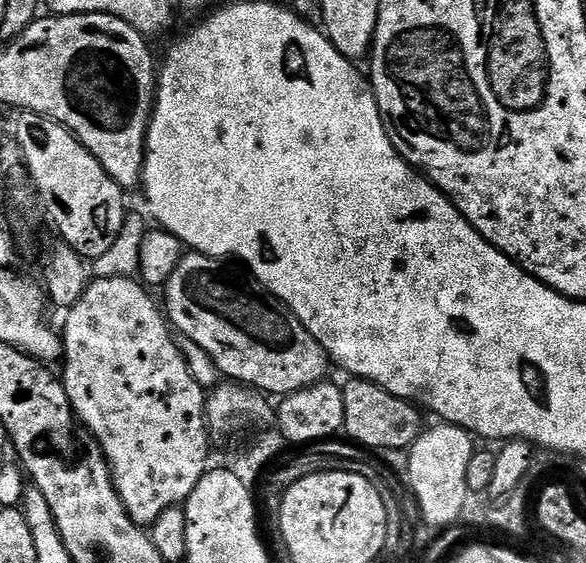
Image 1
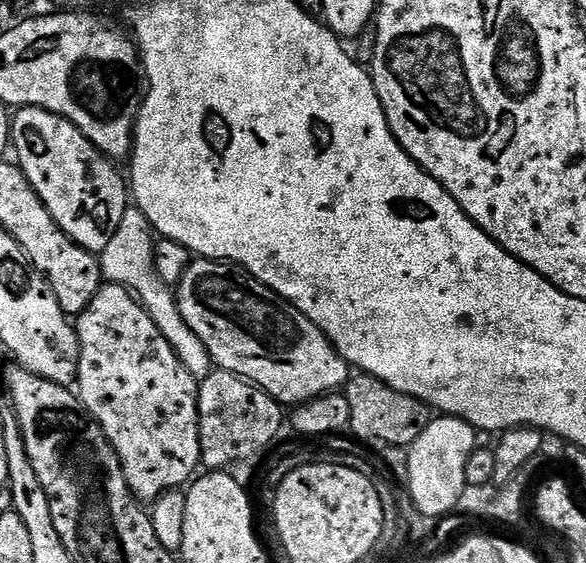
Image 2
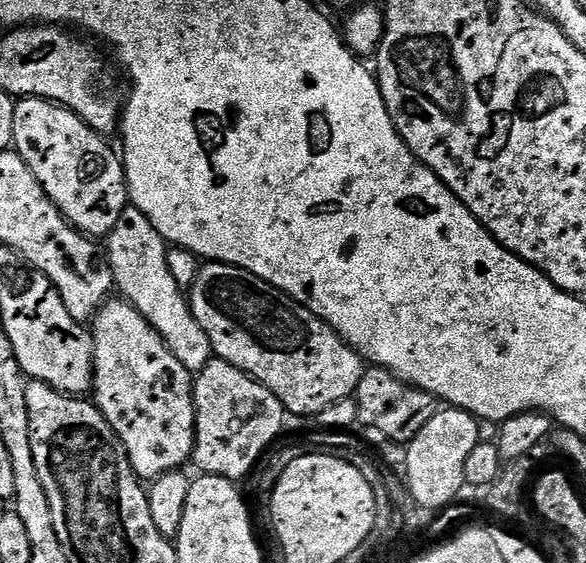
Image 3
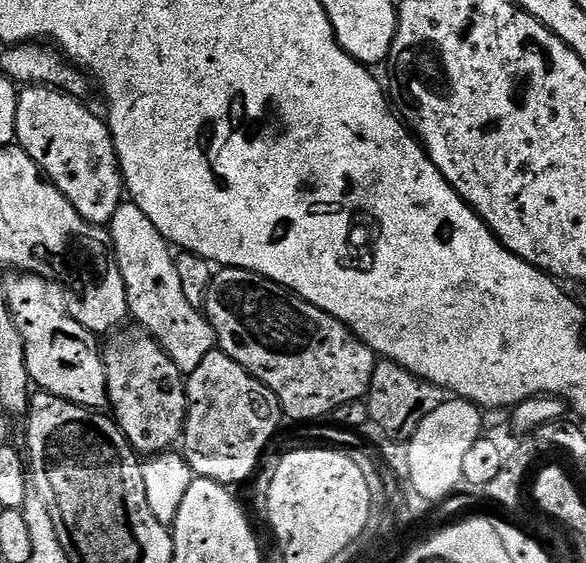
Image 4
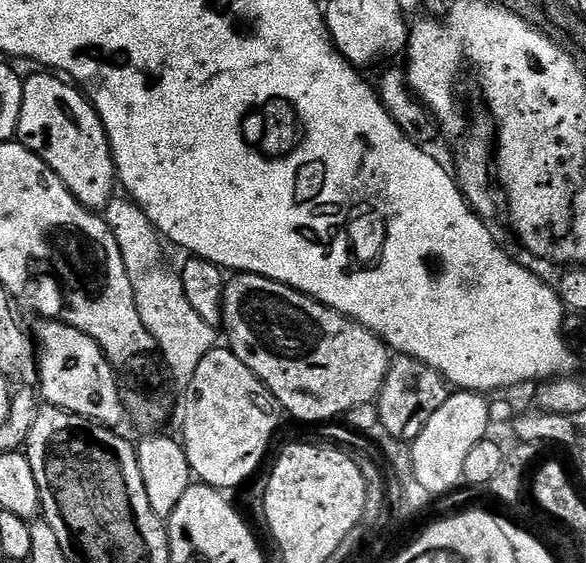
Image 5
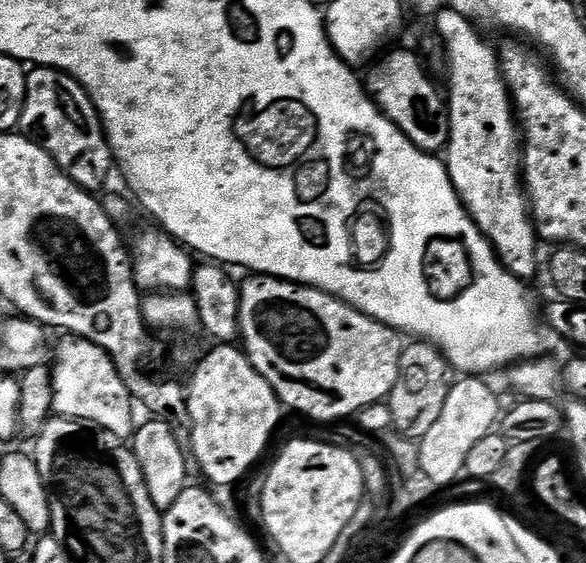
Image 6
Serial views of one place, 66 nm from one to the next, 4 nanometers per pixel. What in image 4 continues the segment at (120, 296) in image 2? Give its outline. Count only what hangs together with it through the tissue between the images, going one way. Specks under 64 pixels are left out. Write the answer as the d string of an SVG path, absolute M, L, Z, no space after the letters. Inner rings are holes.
M135 331L129 336L117 335L112 338L117 340L103 349L108 402L117 426L137 453L159 454L169 451L175 445L172 443L183 437L188 414L186 376L174 366L156 339Z

